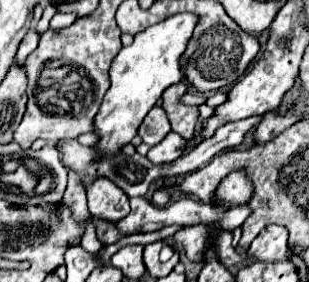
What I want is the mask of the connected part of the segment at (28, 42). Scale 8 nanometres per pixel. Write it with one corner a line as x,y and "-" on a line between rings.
30,29
24,37
24,41
20,43
20,49
18,49
18,55
16,55
16,63
24,63
26,57
38,47
38,41
40,41
40,33
36,33
36,29

